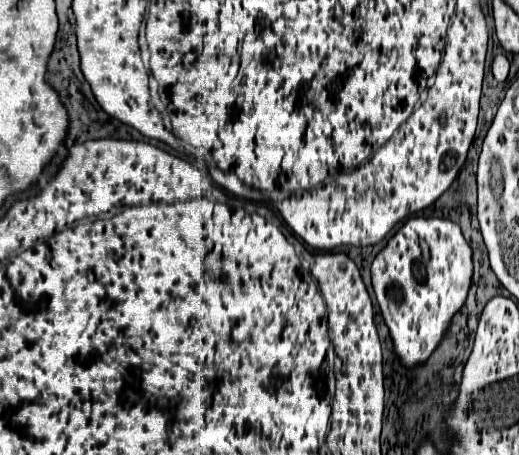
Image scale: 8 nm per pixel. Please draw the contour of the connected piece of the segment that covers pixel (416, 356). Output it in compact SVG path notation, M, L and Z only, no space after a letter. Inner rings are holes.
M412 218L408 220L386 244L386 248L372 262L372 286L382 312L382 318L390 330L394 354L404 368L416 368L424 364L432 352L440 346L450 330L452 318L464 308L468 290L472 284L472 248L466 242L460 226L448 218ZM420 240L430 248L430 260L422 258Z

